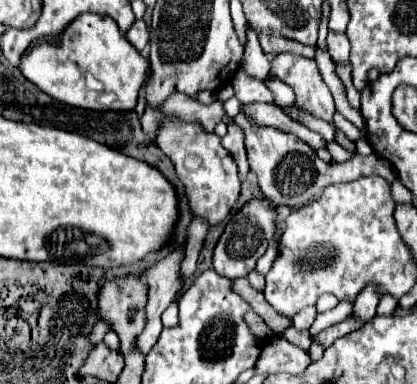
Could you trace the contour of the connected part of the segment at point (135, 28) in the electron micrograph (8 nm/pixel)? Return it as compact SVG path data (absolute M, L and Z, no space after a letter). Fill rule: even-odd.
M136 20L130 26L130 30L126 32L126 38L128 38L128 42L132 42L132 46L136 50L144 50L148 44L148 26L144 24L144 20Z

